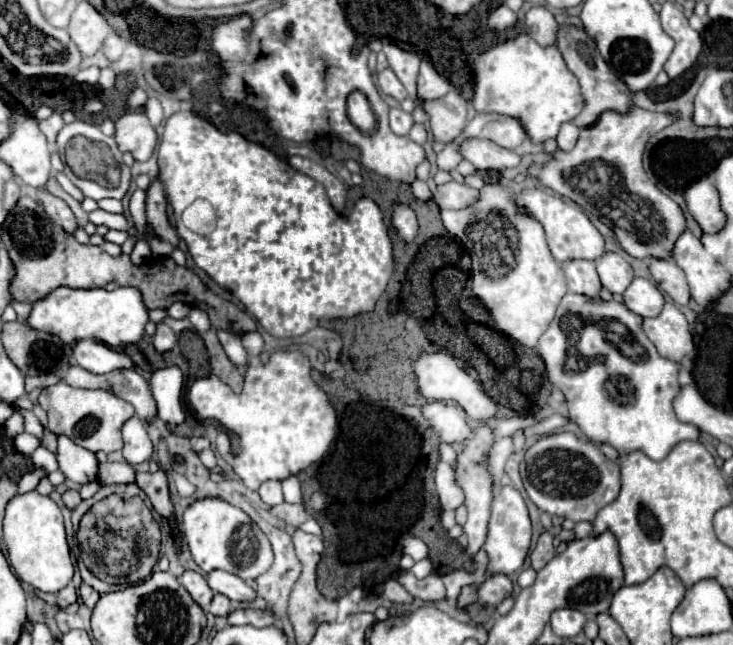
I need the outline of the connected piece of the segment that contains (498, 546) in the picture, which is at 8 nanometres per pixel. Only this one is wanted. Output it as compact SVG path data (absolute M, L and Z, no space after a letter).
M505 485L499 489L499 493L493 499L489 535L483 545L483 549L489 553L489 567L487 567L489 575L495 575L495 573L511 575L519 571L529 553L529 545L531 545L531 519L529 519L525 499L515 487Z

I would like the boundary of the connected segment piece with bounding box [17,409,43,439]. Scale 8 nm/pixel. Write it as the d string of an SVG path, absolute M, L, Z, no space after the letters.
M17 409L17 411L23 413L23 417L25 417L25 431L31 433L31 435L35 435L37 439L43 439L43 425L39 423L39 419L33 413L25 411L25 409Z

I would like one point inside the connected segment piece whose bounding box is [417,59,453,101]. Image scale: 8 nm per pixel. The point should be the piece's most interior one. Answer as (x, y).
(431, 85)

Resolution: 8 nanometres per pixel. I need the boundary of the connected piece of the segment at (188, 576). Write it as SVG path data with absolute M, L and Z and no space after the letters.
M185 571L183 575L179 575L179 583L189 591L189 595L207 611L209 603L215 595L215 591L207 585L205 577L201 577L197 571Z

